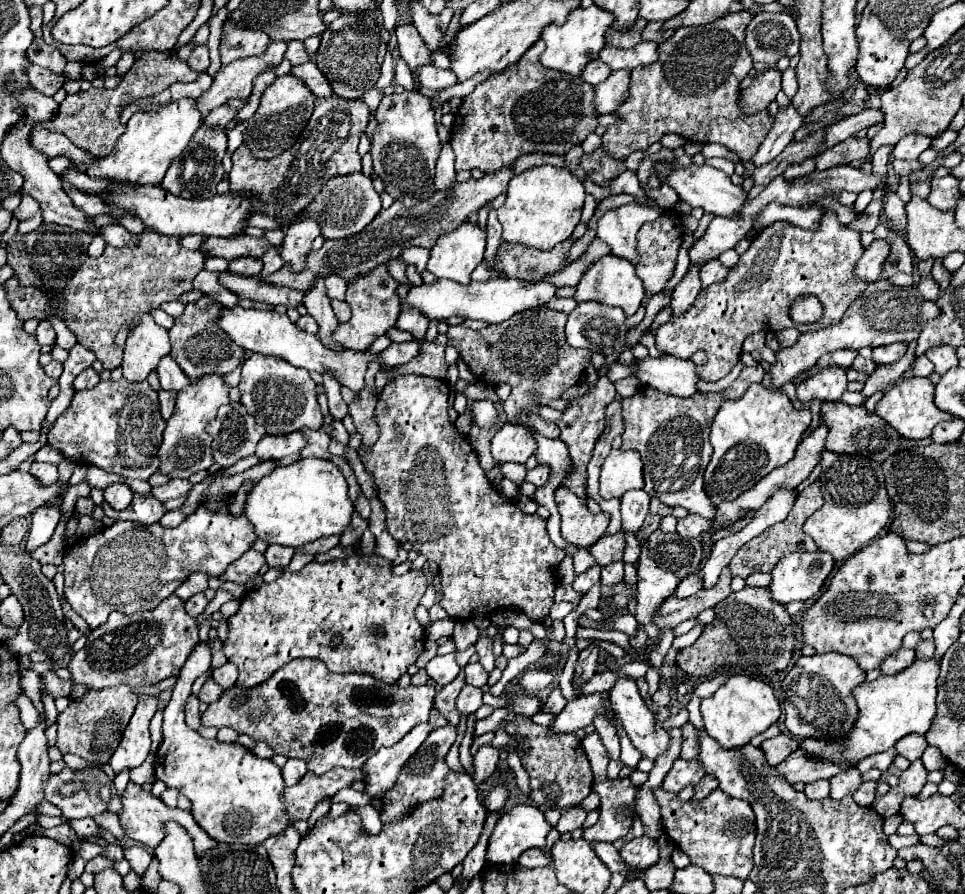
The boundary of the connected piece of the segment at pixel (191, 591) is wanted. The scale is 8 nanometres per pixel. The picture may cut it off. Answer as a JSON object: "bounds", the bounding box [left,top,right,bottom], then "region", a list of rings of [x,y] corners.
{"bounds":[176,572,208,600],"region":[[[192,572],[178,588],[176,588],[176,596],[180,596],[182,600],[188,600],[190,596],[194,596],[196,592],[204,592],[208,588],[208,574],[204,572]]]}

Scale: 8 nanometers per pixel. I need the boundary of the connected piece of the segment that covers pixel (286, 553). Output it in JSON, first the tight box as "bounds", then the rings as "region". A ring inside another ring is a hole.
{"bounds":[264,544,294,568],"region":[[[270,544],[268,550],[264,552],[266,562],[268,562],[270,568],[288,566],[290,560],[292,560],[292,554],[294,554],[294,548],[282,548],[282,546],[278,546],[278,544]]]}

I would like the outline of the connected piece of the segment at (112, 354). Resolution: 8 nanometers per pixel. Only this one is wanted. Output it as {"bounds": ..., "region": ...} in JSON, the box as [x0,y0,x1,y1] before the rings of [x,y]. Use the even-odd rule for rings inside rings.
{"bounds":[8,230,204,370],"region":[[[144,230],[138,234],[138,246],[112,248],[106,246],[98,258],[88,258],[76,276],[64,288],[64,304],[50,300],[38,288],[22,288],[16,278],[8,280],[8,300],[20,320],[46,318],[48,314],[60,316],[66,326],[76,334],[76,340],[92,350],[106,370],[114,370],[122,364],[122,350],[114,344],[114,334],[126,322],[136,322],[134,314],[144,314],[158,308],[162,302],[176,300],[180,294],[192,290],[194,276],[204,266],[204,254],[198,250],[186,250],[178,244],[178,236],[160,236],[158,232]]]}

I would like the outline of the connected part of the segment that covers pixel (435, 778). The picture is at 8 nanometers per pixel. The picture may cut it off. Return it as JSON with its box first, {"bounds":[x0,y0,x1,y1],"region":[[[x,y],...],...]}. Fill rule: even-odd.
{"bounds":[380,724,456,822],"region":[[[452,724],[436,728],[436,730],[430,732],[430,736],[424,740],[424,744],[418,748],[418,752],[408,760],[408,764],[404,764],[404,768],[400,772],[400,778],[396,780],[394,788],[390,788],[386,792],[386,796],[382,798],[382,810],[380,810],[382,812],[380,814],[382,822],[400,818],[412,806],[416,806],[424,800],[432,800],[432,798],[440,796],[442,786],[444,786],[444,776],[450,772],[450,768],[444,762],[444,756],[450,750],[450,746],[454,744],[454,740],[456,740],[456,726],[452,726]]]}

